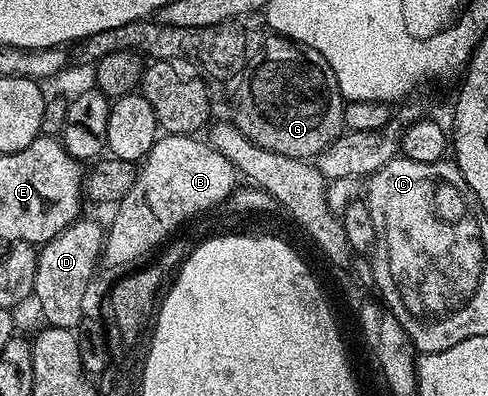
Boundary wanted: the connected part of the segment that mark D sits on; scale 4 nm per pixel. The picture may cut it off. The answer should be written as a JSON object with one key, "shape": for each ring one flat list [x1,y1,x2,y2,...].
{"shape":[[79,217,68,224,56,237,41,244,36,265,36,281,33,298,38,299,45,322,51,327,77,328,84,316,84,291,88,279,96,271,102,259,104,246,103,228,98,228,90,219]]}

